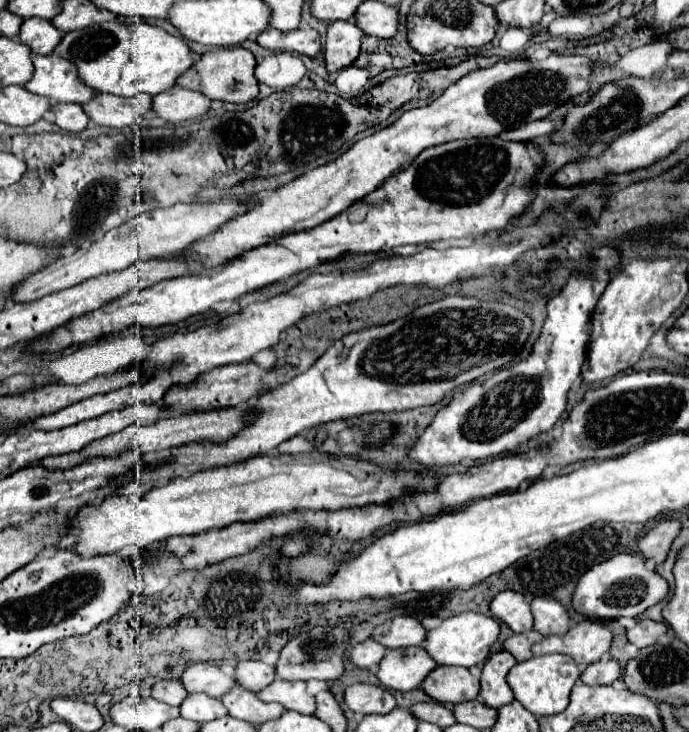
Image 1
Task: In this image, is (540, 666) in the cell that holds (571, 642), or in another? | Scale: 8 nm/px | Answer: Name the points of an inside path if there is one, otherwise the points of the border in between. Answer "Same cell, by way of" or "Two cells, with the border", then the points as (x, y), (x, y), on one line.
Two cells, with the border (533, 656), (547, 654), (569, 655), (579, 665), (579, 668), (582, 669)

